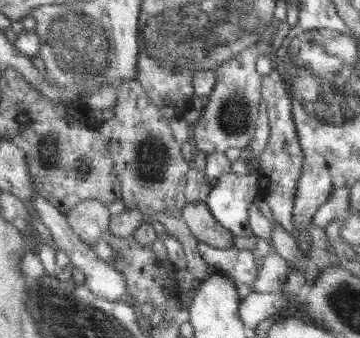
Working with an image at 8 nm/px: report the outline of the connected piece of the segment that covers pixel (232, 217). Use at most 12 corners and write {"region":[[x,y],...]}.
{"region":[[258,170],[227,173],[206,204],[234,237],[252,236]]}

